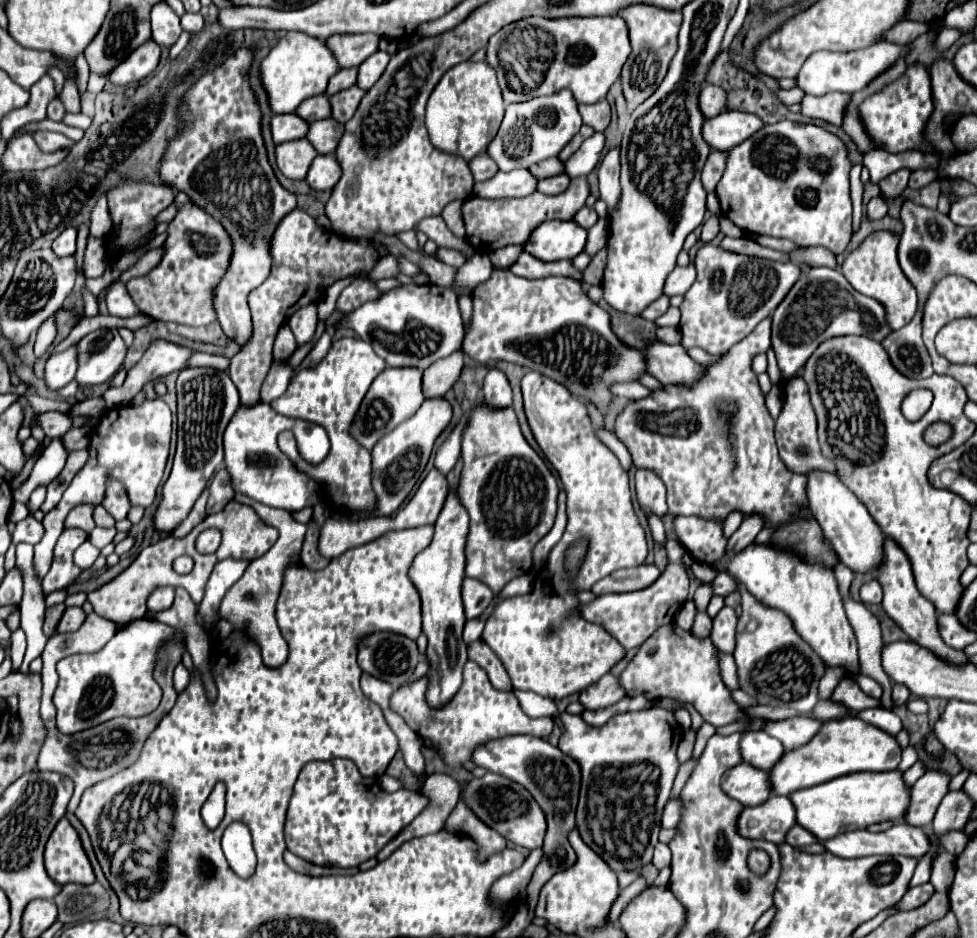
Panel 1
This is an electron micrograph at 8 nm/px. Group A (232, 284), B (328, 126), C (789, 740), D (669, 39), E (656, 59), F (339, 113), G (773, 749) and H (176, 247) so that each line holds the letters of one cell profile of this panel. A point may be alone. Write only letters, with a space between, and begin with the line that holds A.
A
B
C
D E
F
G
H

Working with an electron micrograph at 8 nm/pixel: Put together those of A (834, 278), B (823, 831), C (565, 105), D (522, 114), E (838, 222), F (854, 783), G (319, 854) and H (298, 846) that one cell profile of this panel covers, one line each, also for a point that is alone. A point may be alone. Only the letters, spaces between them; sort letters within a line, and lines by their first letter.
A
B F
C D
E
G H

